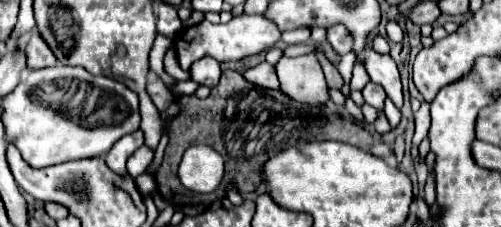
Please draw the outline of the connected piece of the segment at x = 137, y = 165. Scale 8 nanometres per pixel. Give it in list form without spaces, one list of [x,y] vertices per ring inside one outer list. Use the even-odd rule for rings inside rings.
[[[142,145],[140,149],[136,149],[136,151],[128,157],[128,173],[130,173],[132,177],[140,175],[140,173],[152,163],[152,157],[154,157],[152,149],[148,149],[146,145]]]

